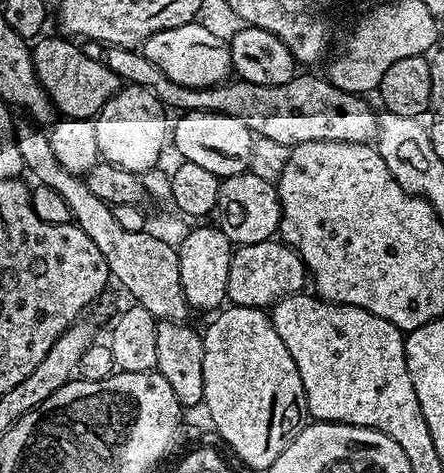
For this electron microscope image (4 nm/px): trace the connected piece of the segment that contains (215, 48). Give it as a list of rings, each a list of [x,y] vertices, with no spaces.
[[[202,21],[187,22],[177,28],[165,28],[149,40],[145,40],[141,53],[149,64],[157,64],[169,80],[177,80],[177,84],[186,86],[217,86],[220,82],[228,81],[231,69],[231,47],[223,42],[207,26],[202,26]]]

